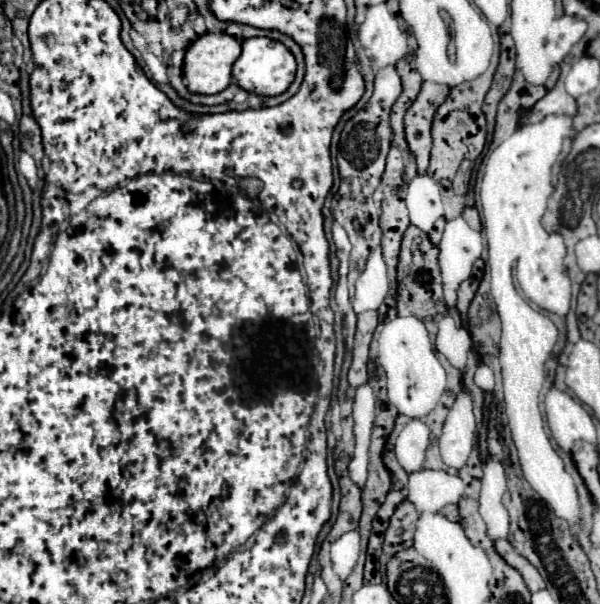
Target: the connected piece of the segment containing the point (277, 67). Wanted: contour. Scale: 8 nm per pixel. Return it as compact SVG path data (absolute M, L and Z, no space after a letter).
M248 38L242 42L242 54L234 62L232 76L246 92L254 92L260 96L278 96L286 92L288 86L294 82L296 58L282 42L270 38Z

